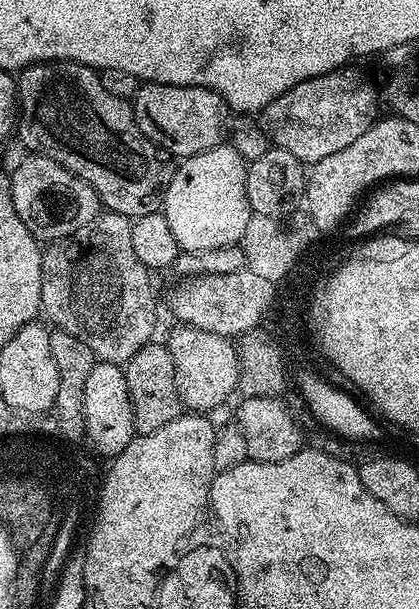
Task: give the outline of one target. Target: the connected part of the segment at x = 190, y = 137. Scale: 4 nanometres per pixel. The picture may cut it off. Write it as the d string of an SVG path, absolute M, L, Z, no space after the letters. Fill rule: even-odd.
M143 82L134 93L132 105L140 132L144 132L144 136L165 150L167 155L178 160L223 145L232 118L230 107L215 90L199 86Z

